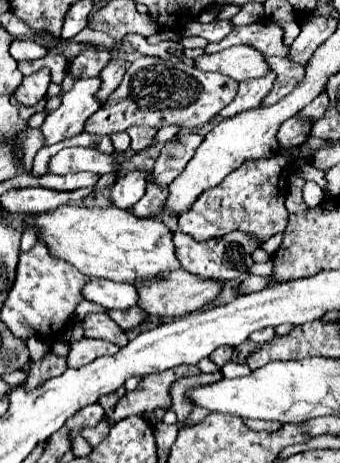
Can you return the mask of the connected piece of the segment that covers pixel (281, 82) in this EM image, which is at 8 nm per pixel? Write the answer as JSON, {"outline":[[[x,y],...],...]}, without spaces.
{"outline":[[[268,57],[268,65],[276,73],[276,81],[270,95],[262,101],[262,105],[274,105],[276,101],[292,93],[292,89],[296,89],[296,85],[300,83],[300,77],[304,77],[306,69],[306,65],[296,65],[288,57]]]}

